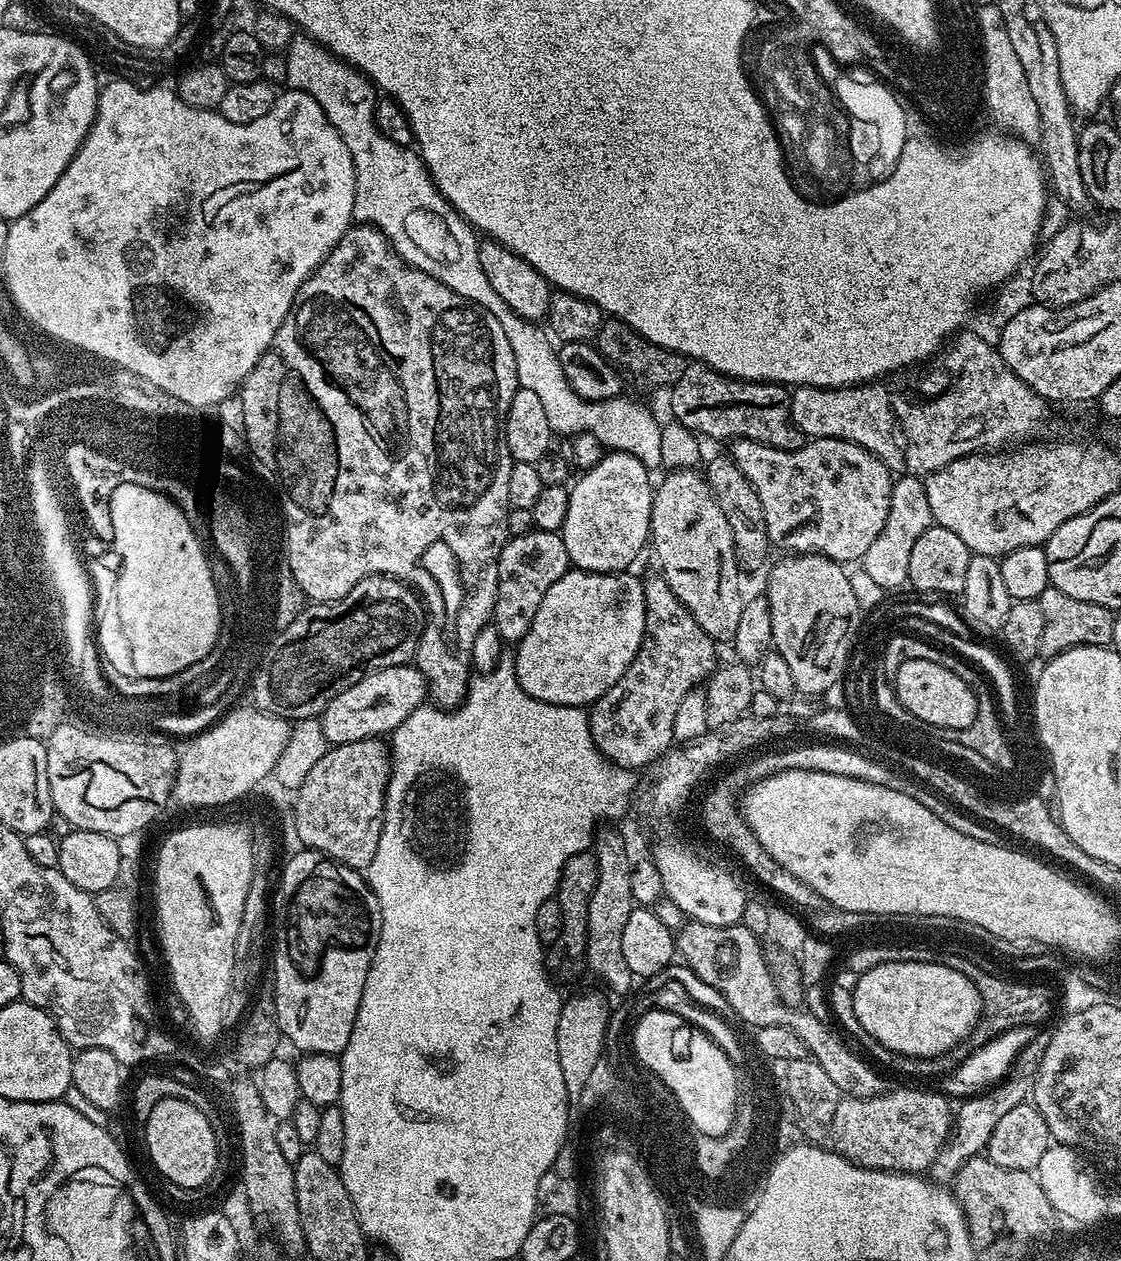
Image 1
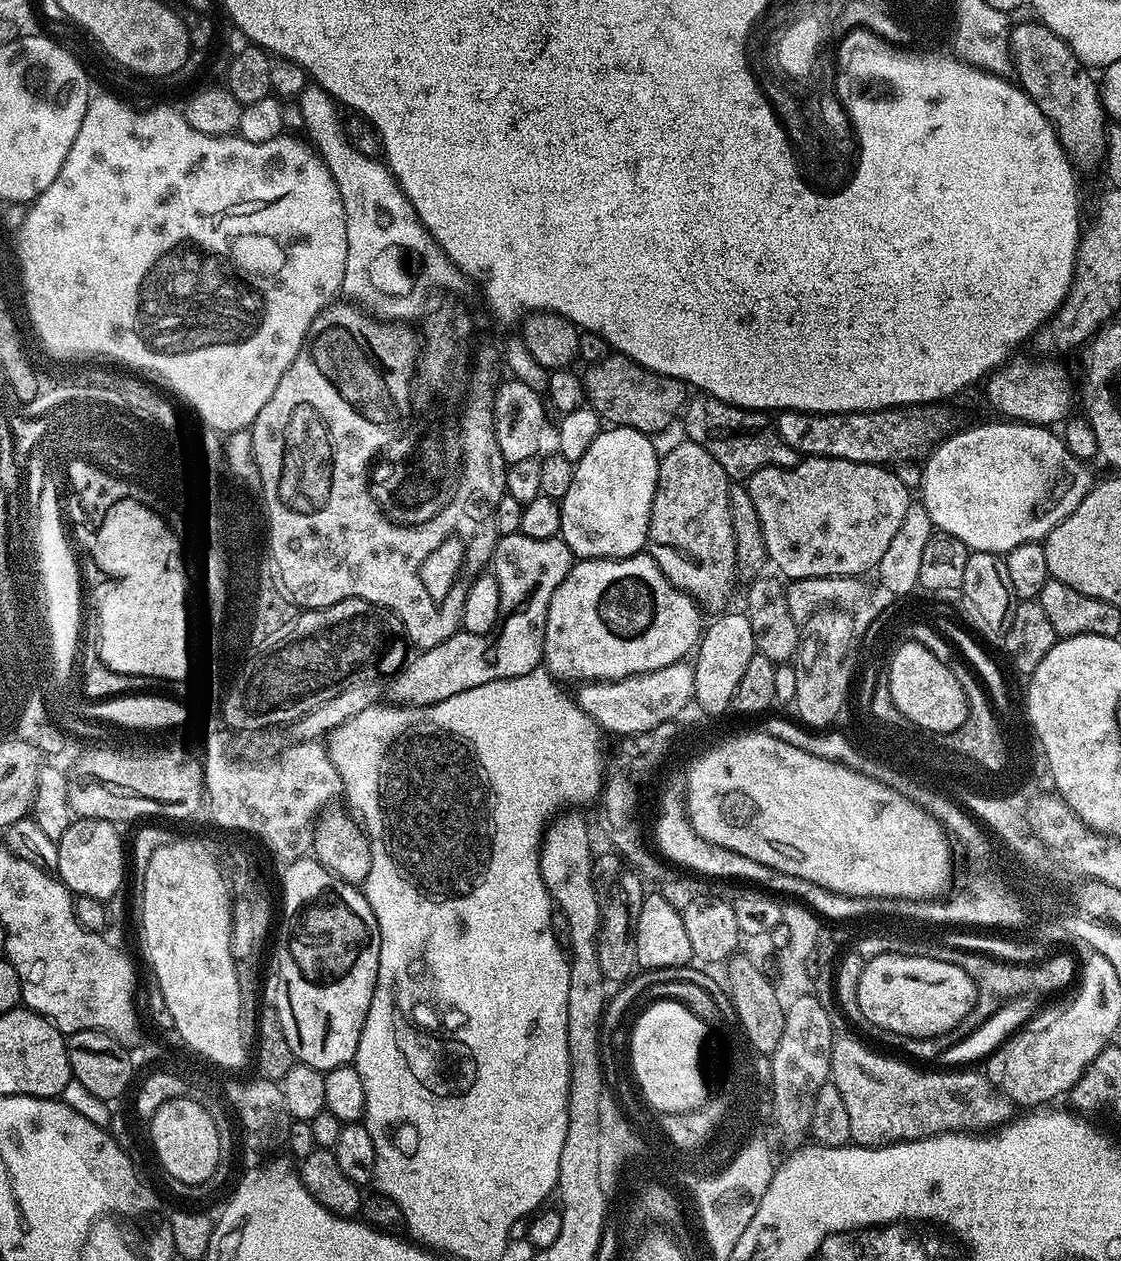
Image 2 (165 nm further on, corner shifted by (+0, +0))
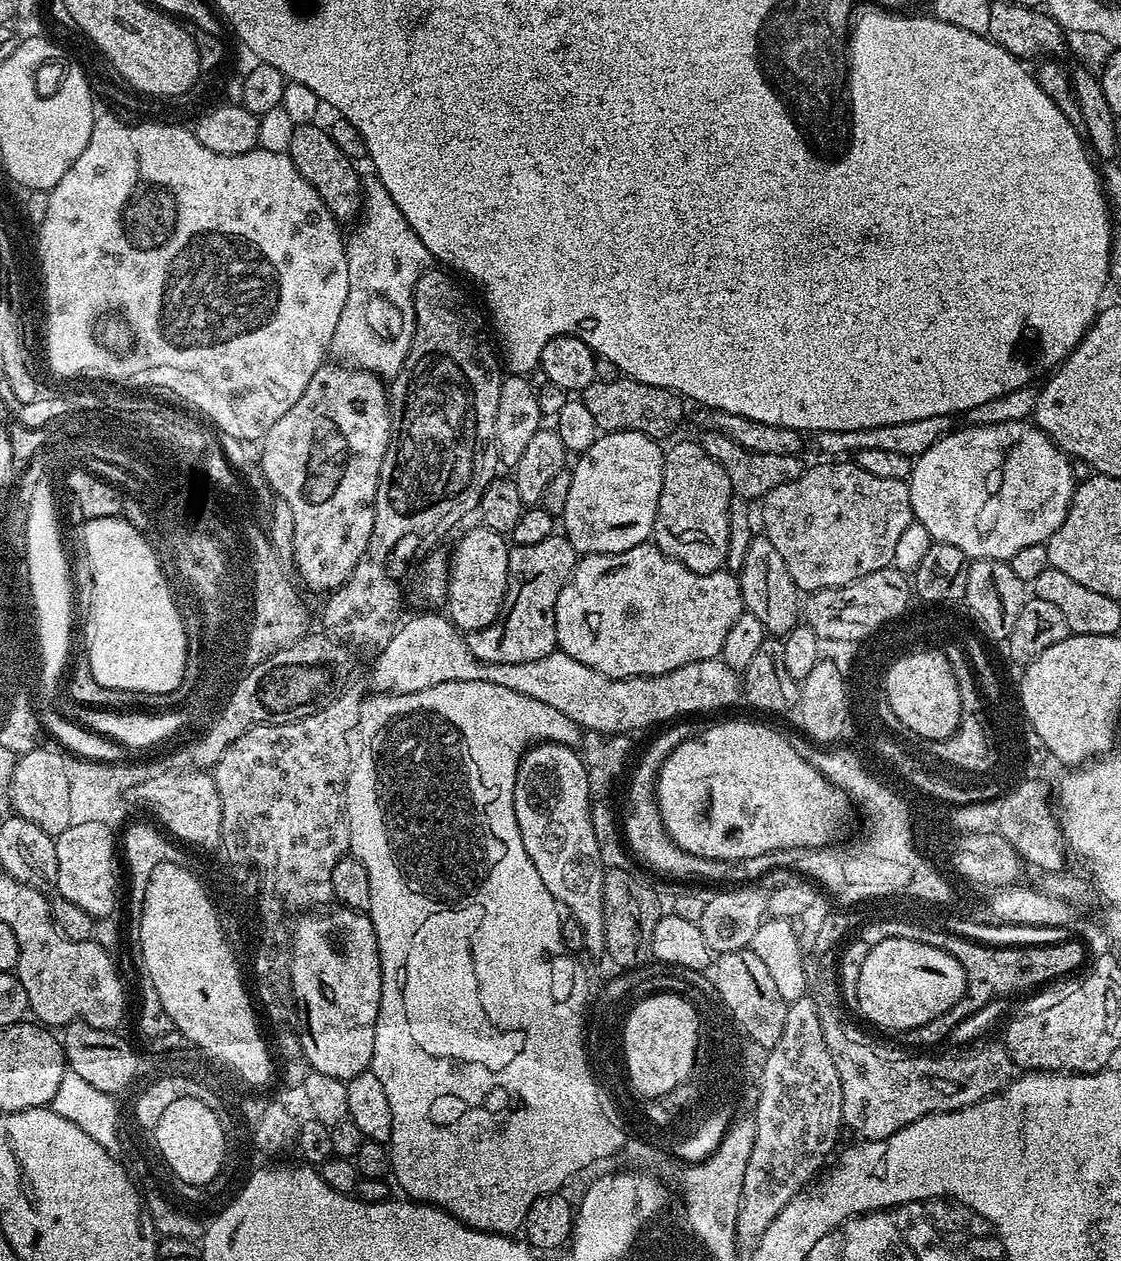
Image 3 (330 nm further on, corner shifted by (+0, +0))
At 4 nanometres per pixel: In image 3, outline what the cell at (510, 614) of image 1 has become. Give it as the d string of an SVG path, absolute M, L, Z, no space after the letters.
M553 534L535 546L515 546L508 554L508 589L500 607L498 618L477 632L467 633L466 641L470 654L482 662L510 664L512 662L538 662L546 654L557 651L556 642L556 603L558 594L566 586L576 568L578 553L576 547L563 534Z

